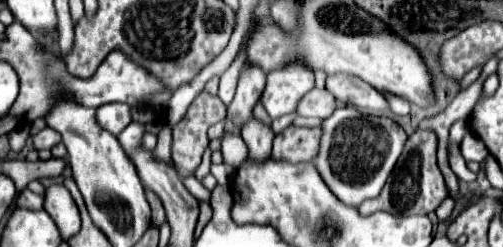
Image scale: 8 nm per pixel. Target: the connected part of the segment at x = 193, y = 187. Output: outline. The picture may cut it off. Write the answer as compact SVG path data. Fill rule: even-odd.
M191 175L191 177L183 177L183 185L193 193L193 197L197 197L199 201L209 201L209 197L211 197L211 193Z

